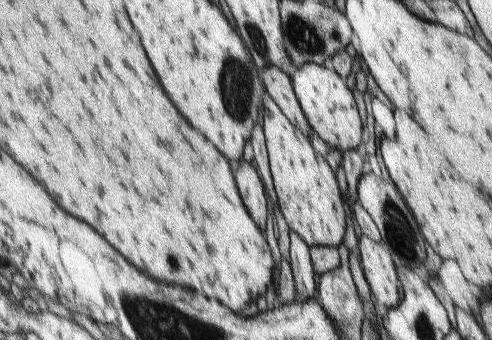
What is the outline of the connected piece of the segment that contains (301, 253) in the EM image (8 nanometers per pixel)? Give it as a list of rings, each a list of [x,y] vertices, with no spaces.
[[[290,231],[290,264],[294,275],[297,301],[313,299],[317,291],[315,270],[310,257],[310,247],[295,231]]]

